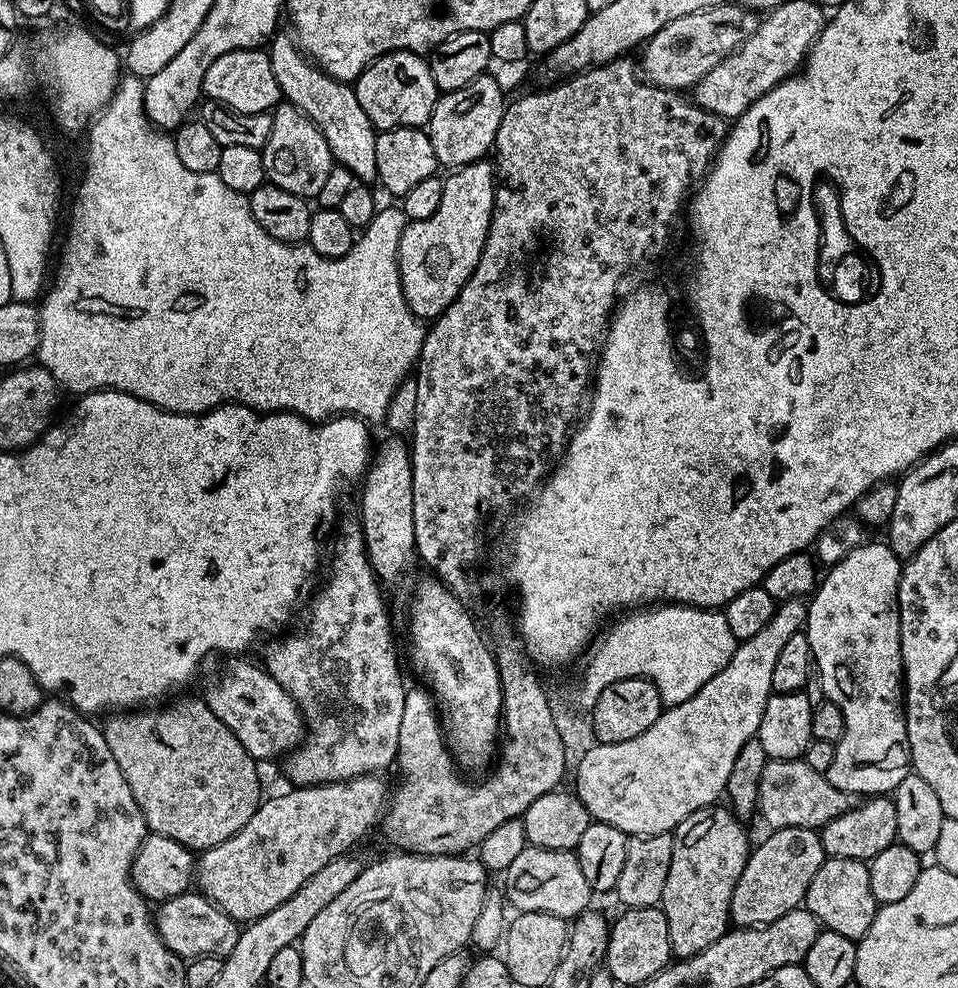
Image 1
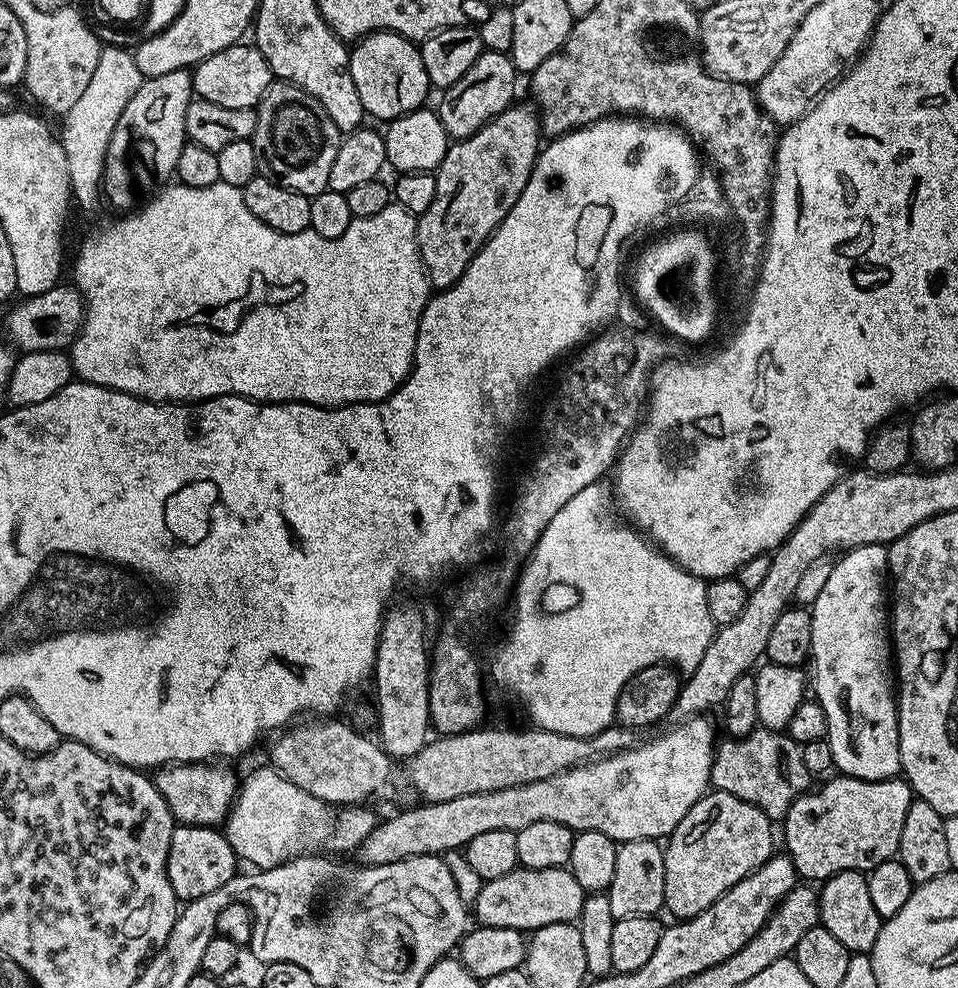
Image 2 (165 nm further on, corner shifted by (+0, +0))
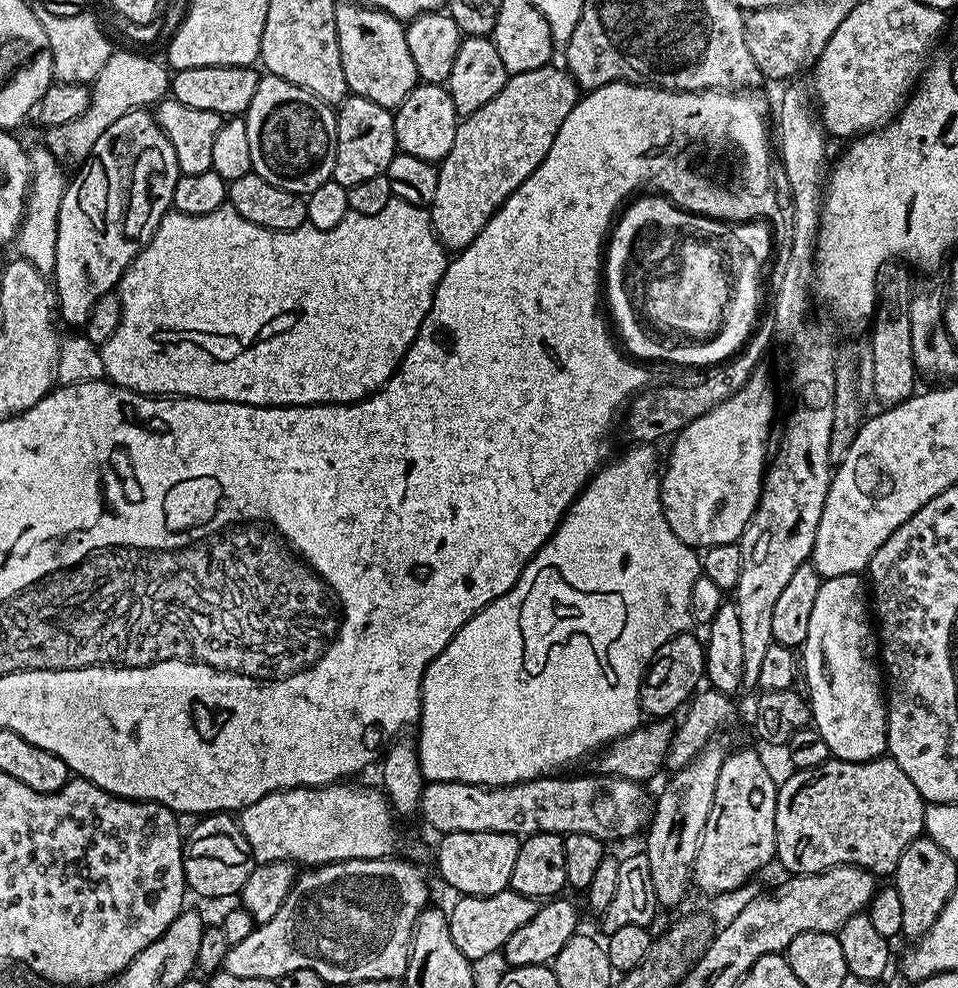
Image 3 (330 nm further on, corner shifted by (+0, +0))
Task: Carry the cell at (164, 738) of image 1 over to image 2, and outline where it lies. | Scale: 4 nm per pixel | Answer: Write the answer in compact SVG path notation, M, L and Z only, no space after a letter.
M220 762L202 764L174 764L165 766L155 773L156 788L166 798L172 817L180 824L193 824L203 828L223 825L228 812L236 800L238 776Z

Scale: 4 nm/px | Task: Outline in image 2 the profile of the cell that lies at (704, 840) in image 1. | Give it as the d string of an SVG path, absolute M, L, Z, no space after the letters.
M712 790L694 802L663 845L666 912L676 920L689 920L718 902L734 882L742 882L746 874L758 870L773 856L772 828L773 821L761 808L729 792Z

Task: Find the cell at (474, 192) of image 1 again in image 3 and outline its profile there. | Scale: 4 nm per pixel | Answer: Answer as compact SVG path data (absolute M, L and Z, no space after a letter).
M563 67L539 68L526 70L522 74L511 74L486 106L474 110L474 114L463 117L457 123L454 134L454 146L450 146L450 154L439 161L438 194L434 194L434 202L430 208L432 229L445 249L459 254L471 246L474 238L482 234L482 230L490 222L490 218L534 174L534 170L550 154L550 146L554 146L554 138L558 138L558 130L562 130L562 122L574 110L578 99L575 80L568 75Z

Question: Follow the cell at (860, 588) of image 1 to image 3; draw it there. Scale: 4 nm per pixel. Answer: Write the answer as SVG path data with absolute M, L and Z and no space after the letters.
M842 574L838 578L824 580L818 590L818 598L814 598L814 610L810 610L810 626L806 630L806 642L802 646L802 680L808 683L806 695L812 705L812 724L826 738L829 753L837 760L862 762L883 757L888 750L888 709L886 707L886 692L882 687L882 668L874 653L878 648L878 636L870 619L870 588L867 583L860 581L859 575Z

